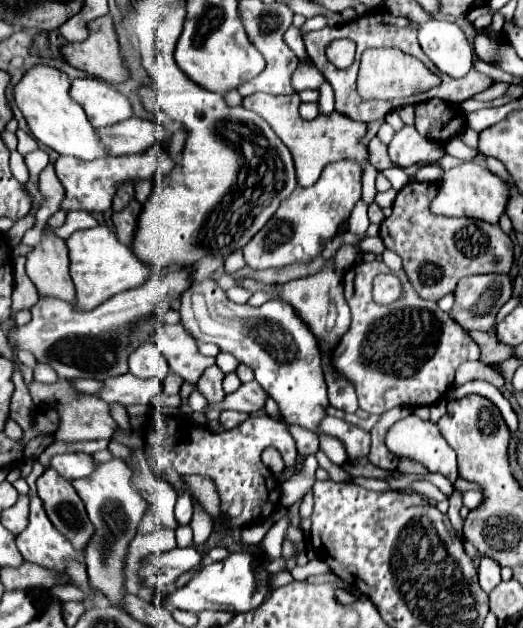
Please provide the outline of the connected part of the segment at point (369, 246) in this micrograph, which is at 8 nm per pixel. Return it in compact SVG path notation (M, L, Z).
M379 236L367 237L360 244L359 249L362 252L371 252L376 255L382 254L386 249L382 239Z

